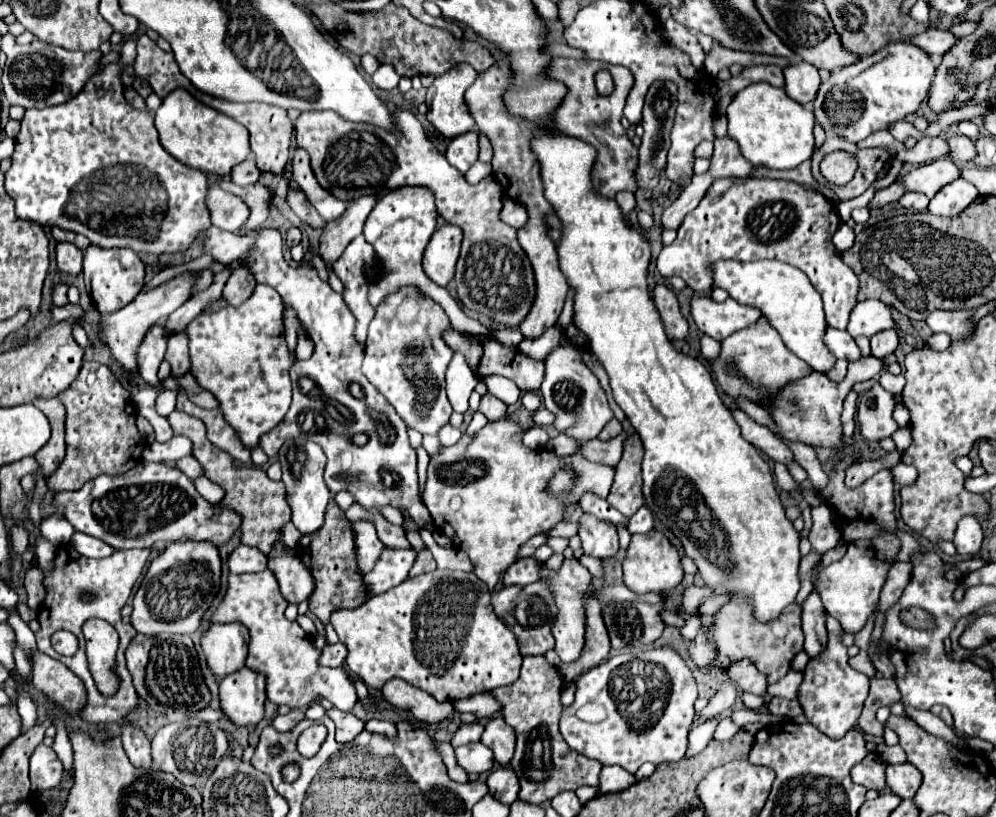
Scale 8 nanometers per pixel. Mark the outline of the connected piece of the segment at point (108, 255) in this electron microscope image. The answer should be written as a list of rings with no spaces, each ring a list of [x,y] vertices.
[[[89,245],[83,257],[83,275],[93,305],[101,315],[123,309],[141,293],[145,285],[145,265],[131,249],[99,249],[95,245]]]

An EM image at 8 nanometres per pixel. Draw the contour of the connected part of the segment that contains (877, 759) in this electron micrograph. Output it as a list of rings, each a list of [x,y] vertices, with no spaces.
[[[869,753],[863,761],[853,765],[851,779],[869,789],[885,789],[885,767],[887,763],[879,753]]]

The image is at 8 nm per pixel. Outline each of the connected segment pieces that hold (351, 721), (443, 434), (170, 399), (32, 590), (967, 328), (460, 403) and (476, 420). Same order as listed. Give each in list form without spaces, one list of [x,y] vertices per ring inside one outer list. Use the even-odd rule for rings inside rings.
[[[329,709],[327,715],[337,725],[337,735],[335,735],[337,743],[349,743],[349,741],[353,741],[365,729],[365,721],[361,721],[353,713],[345,713],[345,711],[339,711],[339,709]]]
[[[450,423],[445,425],[445,427],[441,428],[439,431],[439,441],[443,446],[452,446],[458,442],[461,438],[462,432],[458,428],[454,428]]]
[[[163,391],[163,393],[159,393],[159,397],[156,399],[156,409],[159,415],[163,415],[163,417],[167,417],[173,409],[175,409],[175,391]]]
[[[35,567],[27,569],[25,573],[25,589],[27,589],[27,595],[29,595],[29,607],[31,609],[37,609],[45,597],[45,587],[41,583],[41,571],[37,571]]]
[[[933,311],[925,321],[935,333],[949,333],[951,339],[969,337],[973,333],[969,319],[973,311]]]
[[[455,351],[453,361],[447,369],[447,397],[457,413],[465,413],[469,409],[469,397],[479,379],[469,369],[465,357]]]
[[[475,413],[473,415],[473,421],[469,423],[469,427],[467,427],[467,431],[465,431],[465,435],[469,435],[469,437],[473,437],[473,435],[477,435],[483,427],[487,425],[487,419],[485,419],[485,415],[483,413]]]

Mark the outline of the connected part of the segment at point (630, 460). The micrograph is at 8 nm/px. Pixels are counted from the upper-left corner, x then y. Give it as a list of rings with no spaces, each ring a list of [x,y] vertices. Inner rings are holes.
[[[637,433],[629,435],[623,447],[621,461],[615,467],[615,481],[609,491],[609,503],[619,509],[625,517],[631,517],[645,501],[641,495],[641,459],[643,445]]]

